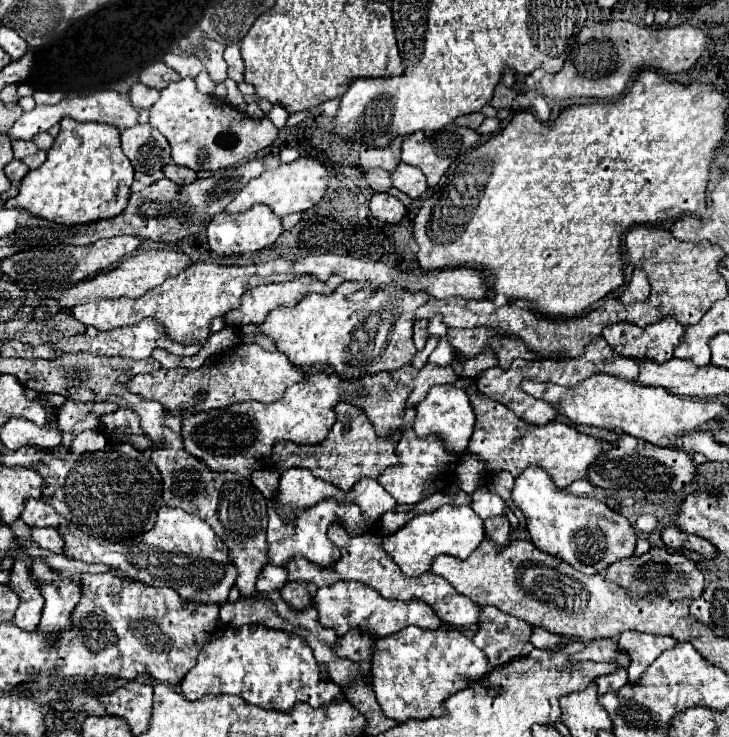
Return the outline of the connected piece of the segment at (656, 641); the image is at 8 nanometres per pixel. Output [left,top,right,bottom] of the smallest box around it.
[619,632,677,684]

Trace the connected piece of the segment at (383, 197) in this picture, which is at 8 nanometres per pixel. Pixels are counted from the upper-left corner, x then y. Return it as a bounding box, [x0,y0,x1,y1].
[369,192,405,224]

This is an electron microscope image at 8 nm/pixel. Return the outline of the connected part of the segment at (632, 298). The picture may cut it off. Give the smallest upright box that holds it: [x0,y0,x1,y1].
[621,268,651,304]

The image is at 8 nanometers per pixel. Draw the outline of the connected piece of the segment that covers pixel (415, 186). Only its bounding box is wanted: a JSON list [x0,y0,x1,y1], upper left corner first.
[389,162,427,198]

